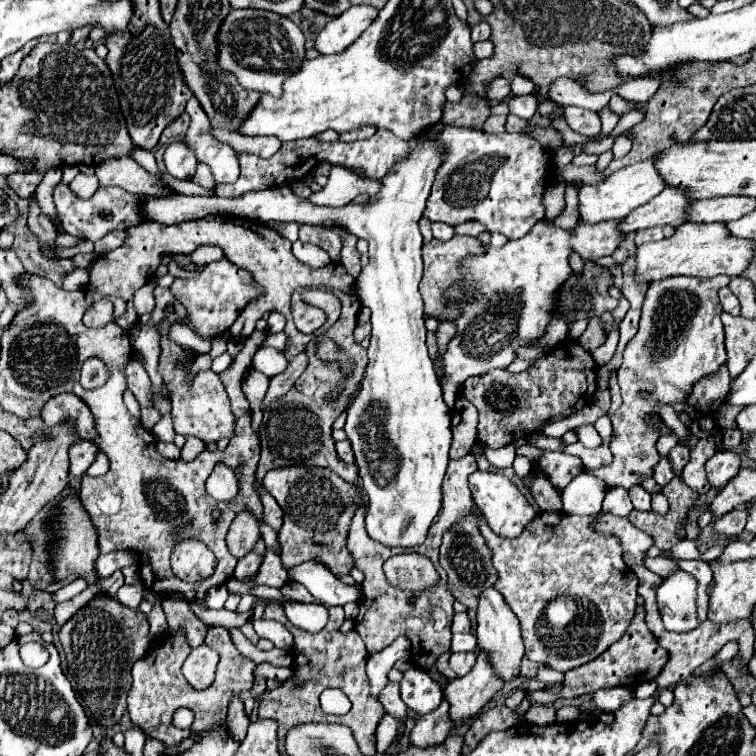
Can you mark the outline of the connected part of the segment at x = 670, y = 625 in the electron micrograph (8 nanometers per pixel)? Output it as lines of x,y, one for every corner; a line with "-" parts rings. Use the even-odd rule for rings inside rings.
686,570
670,572
656,590
656,604
668,632
690,632
698,622
696,614
698,580

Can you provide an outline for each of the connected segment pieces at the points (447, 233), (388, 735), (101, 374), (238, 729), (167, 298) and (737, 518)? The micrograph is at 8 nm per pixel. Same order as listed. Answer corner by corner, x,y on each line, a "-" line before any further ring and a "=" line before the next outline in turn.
432,222
432,234
434,234
436,240
446,242
446,240
450,240
454,236
454,228
444,224
444,222
=
385,714
376,730
376,750
383,753
397,736
399,721
=
97,358
86,360
80,371
80,384
85,389
95,389
102,386
110,376
105,363
=
234,696
228,706
228,732
234,740
242,742
248,726
250,726
250,716
244,710
244,702
238,696
=
156,286
154,296
156,296
156,308
158,308
158,310
164,310
164,306
166,306
168,302
174,302
172,294
168,292
168,288
162,288
162,286
=
742,504
724,514
720,520
716,520
714,528
726,536
738,536
744,532
746,518
748,518
748,504

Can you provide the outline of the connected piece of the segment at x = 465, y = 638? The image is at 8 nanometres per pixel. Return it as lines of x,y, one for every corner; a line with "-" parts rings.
454,634
452,636
452,652
468,652
474,650
476,638
472,634

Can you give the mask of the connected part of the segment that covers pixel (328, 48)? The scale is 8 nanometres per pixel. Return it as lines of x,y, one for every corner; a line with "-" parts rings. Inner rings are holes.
358,4
346,10
342,16
326,24
316,38
316,50
320,54
336,54
348,48
378,16
378,10
368,4

